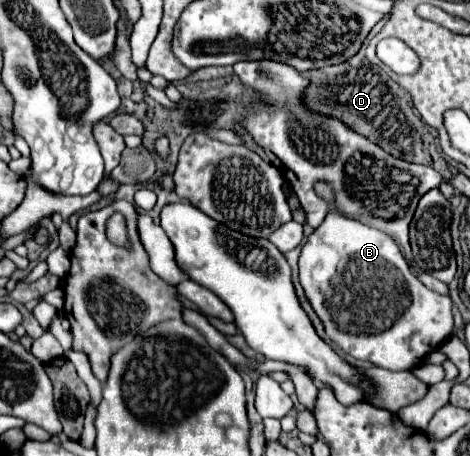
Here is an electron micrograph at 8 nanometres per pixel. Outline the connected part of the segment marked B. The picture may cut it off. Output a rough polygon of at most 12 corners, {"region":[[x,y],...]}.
{"region":[[329,212],[299,282],[345,354],[419,366],[451,298],[393,238]]}

